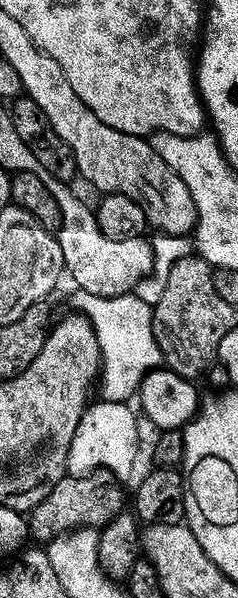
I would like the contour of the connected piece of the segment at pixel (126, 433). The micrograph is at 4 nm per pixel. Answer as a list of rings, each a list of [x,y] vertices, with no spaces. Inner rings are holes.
[[[115,401],[90,402],[85,408],[83,417],[75,429],[75,437],[71,437],[71,449],[67,453],[67,471],[70,475],[90,475],[93,471],[110,471],[113,475],[124,477],[133,471],[137,463],[137,417],[138,412],[129,408],[128,402],[116,403]]]

